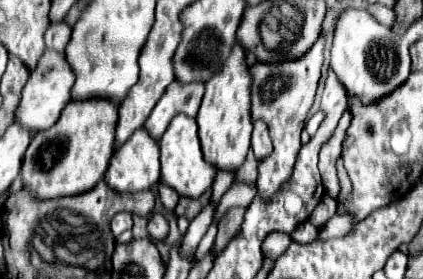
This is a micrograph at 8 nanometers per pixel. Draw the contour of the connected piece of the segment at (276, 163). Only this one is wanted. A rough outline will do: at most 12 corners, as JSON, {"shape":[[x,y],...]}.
{"shape":[[324,35],[294,61],[256,63],[252,119],[273,152],[256,187],[272,197],[290,179],[314,103]]}

